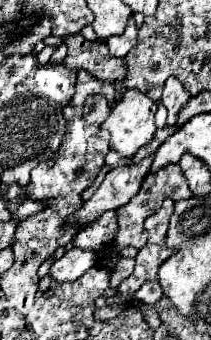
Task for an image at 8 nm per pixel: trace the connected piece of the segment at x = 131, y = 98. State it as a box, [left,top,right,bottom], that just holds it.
[101,89,157,157]

